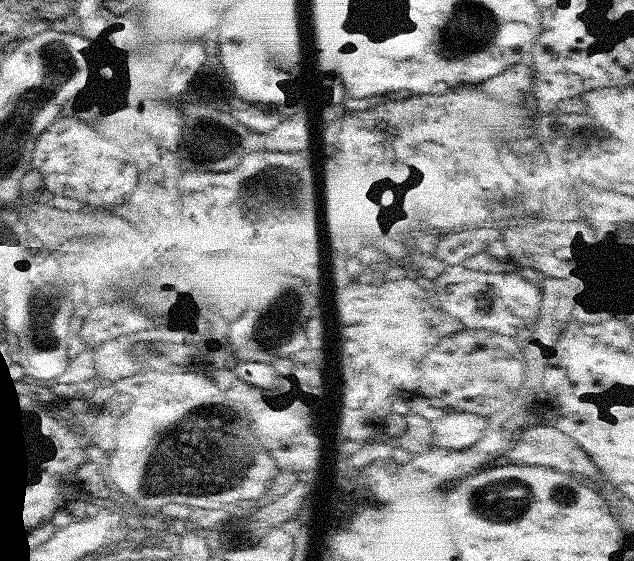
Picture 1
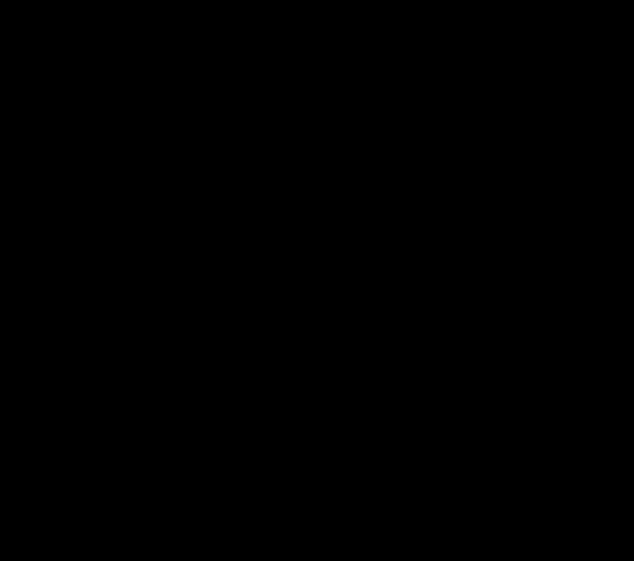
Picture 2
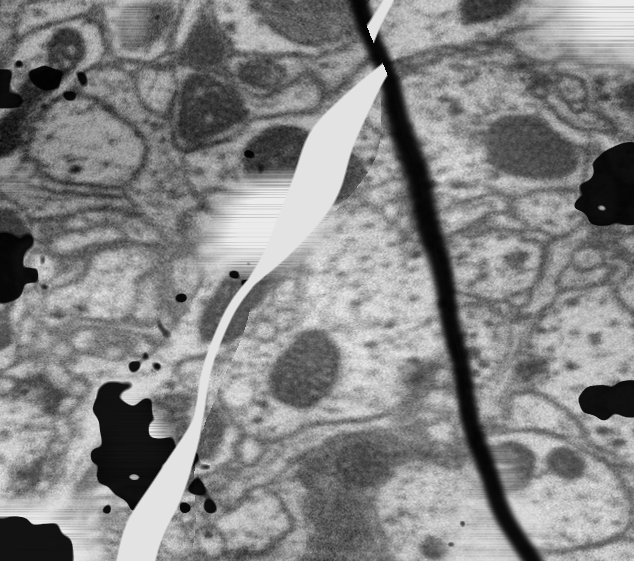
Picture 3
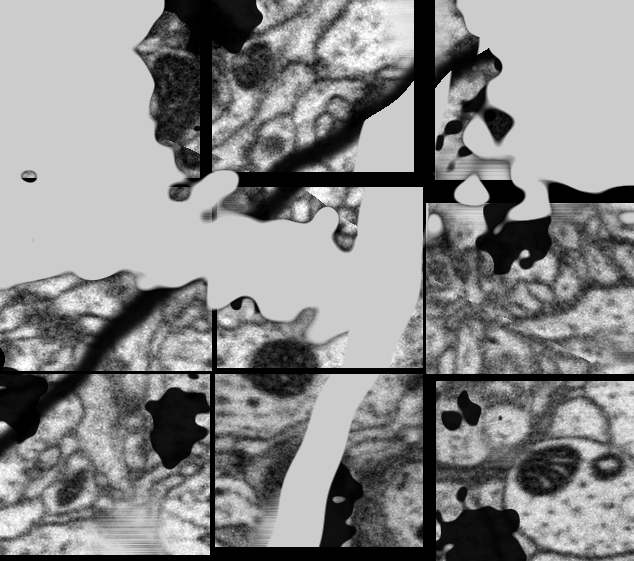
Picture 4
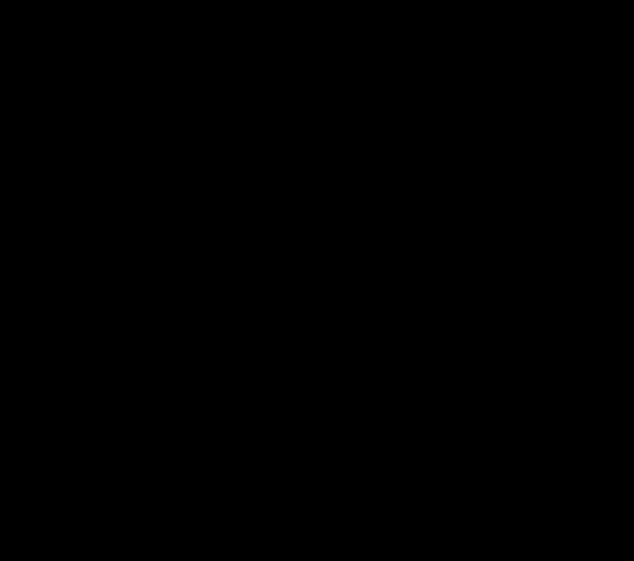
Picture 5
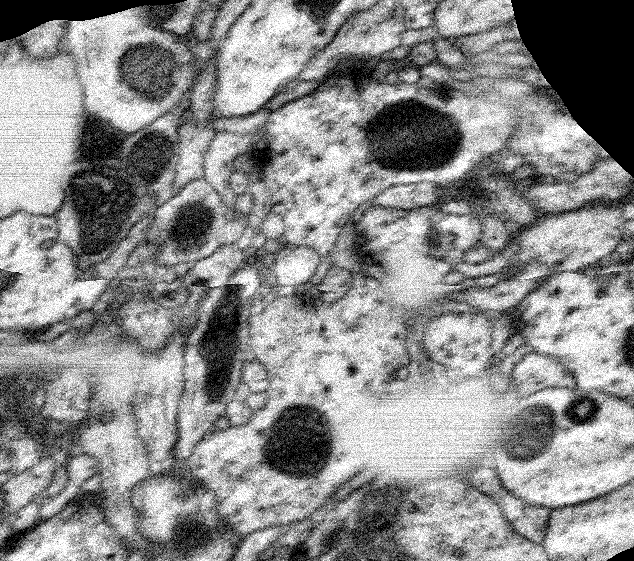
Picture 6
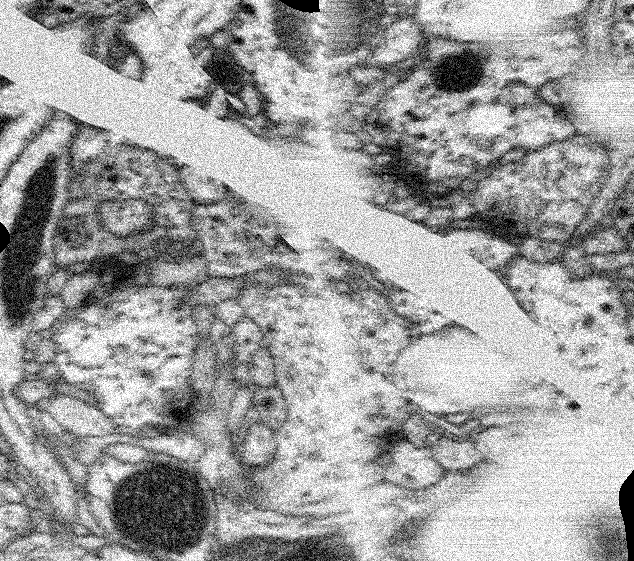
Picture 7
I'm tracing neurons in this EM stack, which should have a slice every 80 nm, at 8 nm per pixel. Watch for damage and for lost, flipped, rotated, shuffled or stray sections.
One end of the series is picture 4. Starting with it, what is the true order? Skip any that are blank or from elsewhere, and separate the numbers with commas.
4, 6, 3, 1, 7

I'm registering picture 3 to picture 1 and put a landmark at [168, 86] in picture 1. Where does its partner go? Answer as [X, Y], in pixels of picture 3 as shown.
[162, 56]

